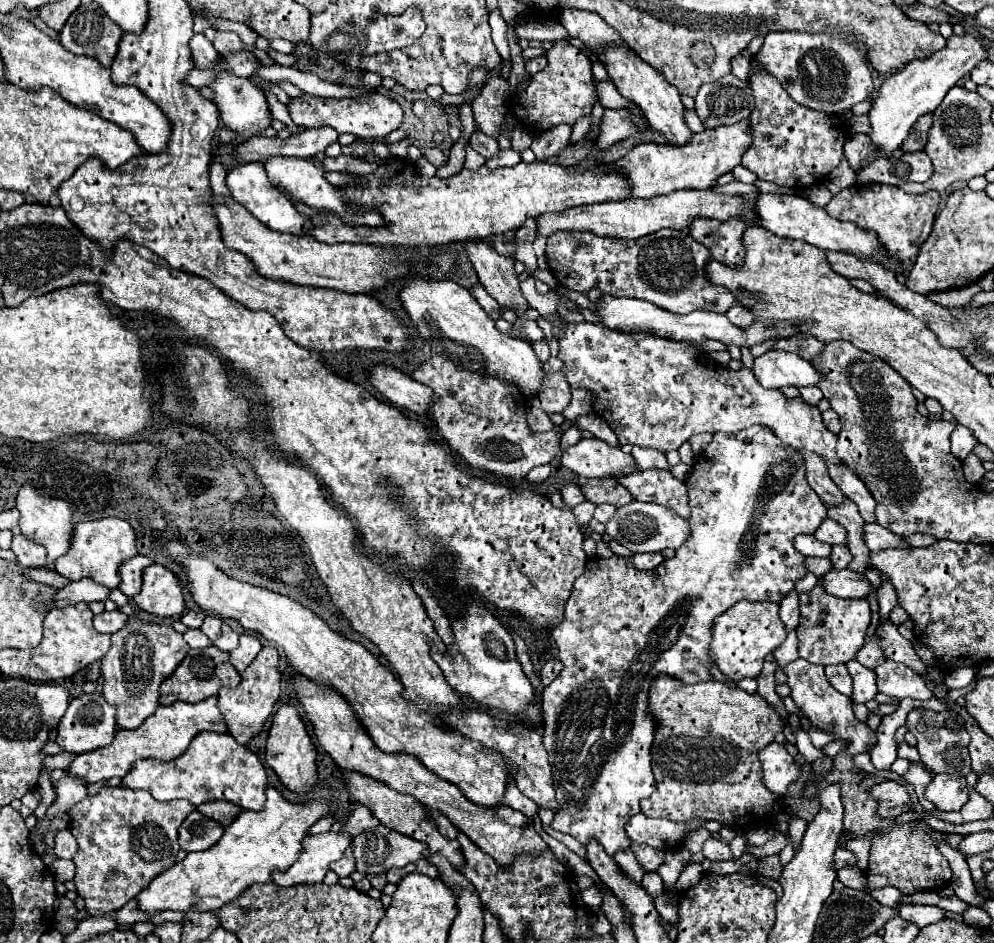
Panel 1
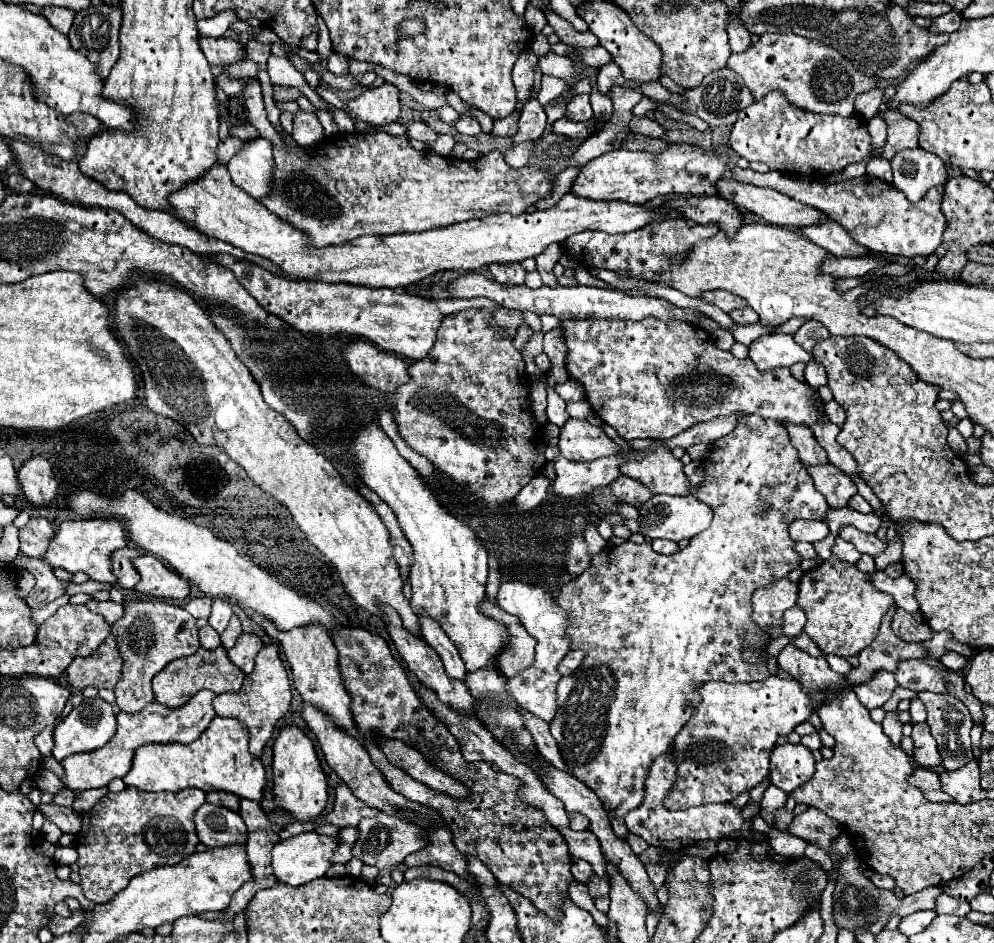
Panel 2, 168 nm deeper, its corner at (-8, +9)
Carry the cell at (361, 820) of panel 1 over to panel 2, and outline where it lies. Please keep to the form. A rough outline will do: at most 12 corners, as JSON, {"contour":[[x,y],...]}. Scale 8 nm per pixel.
{"contour":[[345,784],[335,788],[333,810],[317,824],[357,826],[377,808],[355,798]]}

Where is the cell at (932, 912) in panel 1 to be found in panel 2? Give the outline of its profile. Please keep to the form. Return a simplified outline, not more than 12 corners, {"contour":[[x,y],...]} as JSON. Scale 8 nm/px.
{"contour":[[949,894],[937,898],[937,914],[965,916],[969,902]]}

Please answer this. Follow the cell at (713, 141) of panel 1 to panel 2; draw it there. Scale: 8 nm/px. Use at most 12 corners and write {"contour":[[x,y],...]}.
{"contour":[[693,144],[607,152],[571,194],[643,204],[715,196],[727,156]]}

